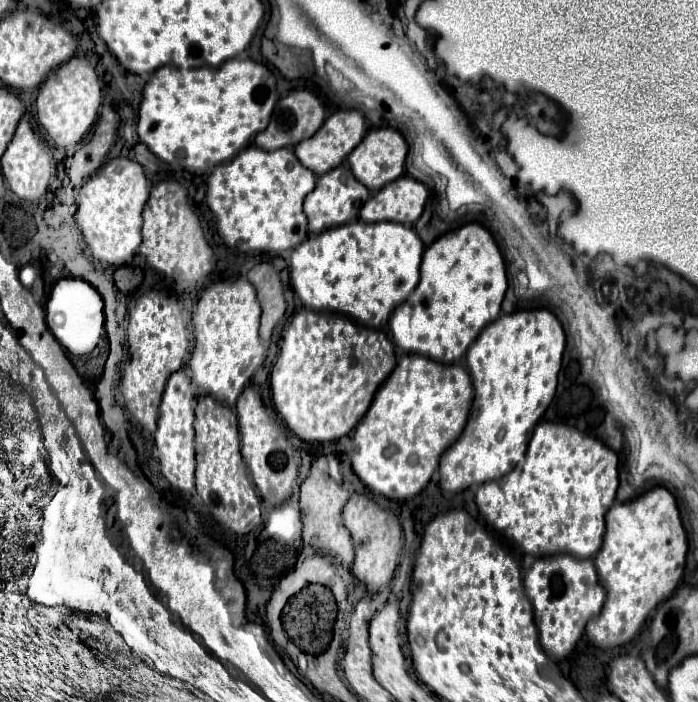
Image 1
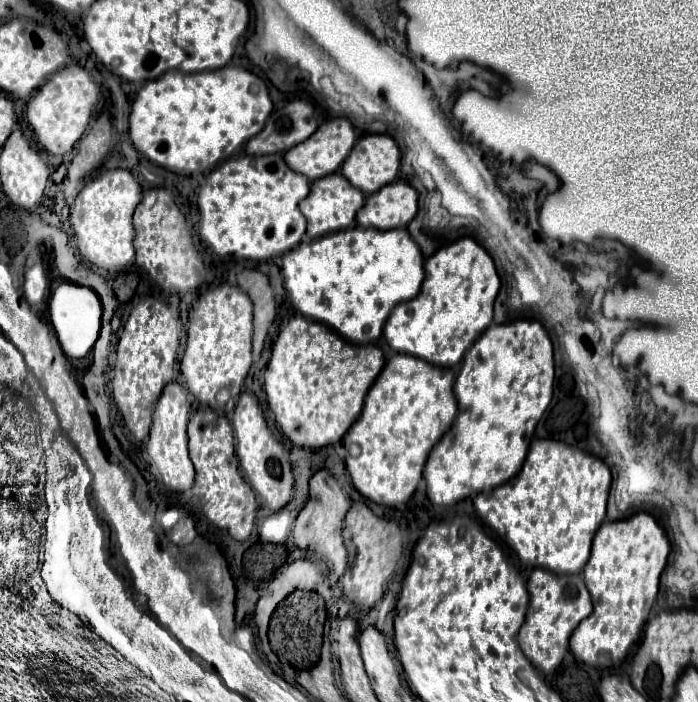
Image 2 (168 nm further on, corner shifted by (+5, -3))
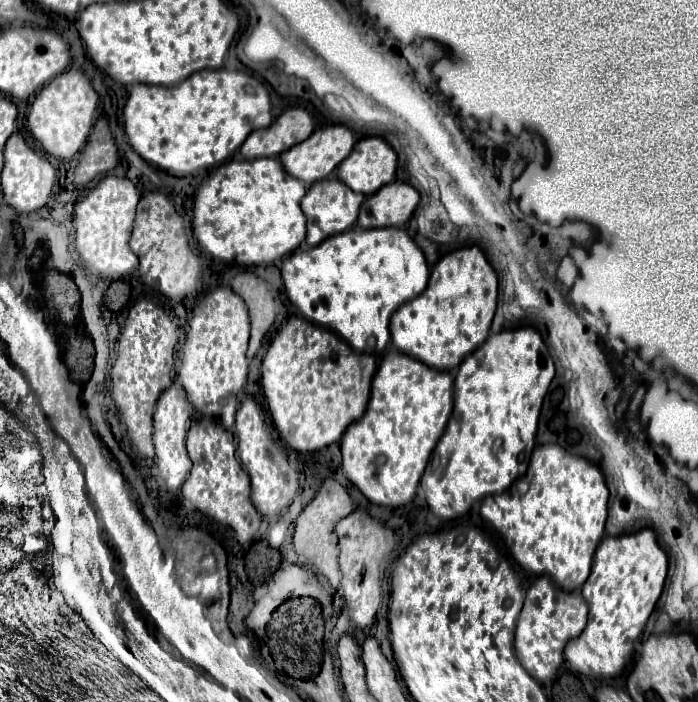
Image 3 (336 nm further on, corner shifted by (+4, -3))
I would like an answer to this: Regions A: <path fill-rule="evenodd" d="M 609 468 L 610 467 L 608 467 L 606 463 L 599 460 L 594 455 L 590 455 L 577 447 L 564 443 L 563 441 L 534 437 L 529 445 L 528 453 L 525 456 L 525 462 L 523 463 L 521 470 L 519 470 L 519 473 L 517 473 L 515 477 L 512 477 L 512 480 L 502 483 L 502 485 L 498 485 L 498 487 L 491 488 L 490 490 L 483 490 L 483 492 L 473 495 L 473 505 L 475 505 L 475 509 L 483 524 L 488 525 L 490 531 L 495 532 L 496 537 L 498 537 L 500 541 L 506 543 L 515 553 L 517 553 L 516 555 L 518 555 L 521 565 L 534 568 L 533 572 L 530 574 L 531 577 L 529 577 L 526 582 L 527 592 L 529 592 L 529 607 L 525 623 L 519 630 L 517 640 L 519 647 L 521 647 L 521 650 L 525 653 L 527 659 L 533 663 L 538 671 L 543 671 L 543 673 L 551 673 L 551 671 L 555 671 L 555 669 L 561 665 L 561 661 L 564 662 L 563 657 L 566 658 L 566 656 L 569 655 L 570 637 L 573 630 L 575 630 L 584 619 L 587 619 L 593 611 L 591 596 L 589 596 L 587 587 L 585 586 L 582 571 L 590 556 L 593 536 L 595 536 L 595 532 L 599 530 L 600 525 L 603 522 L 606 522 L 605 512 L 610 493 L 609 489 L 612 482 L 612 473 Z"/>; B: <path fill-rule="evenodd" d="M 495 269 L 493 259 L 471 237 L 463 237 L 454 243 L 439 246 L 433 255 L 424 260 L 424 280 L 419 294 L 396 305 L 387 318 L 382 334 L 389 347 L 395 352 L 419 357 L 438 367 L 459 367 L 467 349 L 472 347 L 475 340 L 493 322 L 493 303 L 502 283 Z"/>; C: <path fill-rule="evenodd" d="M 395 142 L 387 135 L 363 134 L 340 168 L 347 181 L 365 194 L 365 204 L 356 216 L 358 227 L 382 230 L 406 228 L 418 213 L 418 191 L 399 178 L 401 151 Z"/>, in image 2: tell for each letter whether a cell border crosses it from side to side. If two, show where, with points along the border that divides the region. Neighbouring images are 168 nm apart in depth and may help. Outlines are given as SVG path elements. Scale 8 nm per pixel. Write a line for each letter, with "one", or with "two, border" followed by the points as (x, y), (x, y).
A: two, border (534, 568), (542, 567), (558, 573), (578, 572), (581, 574)
B: one
C: two, border (399, 178), (384, 184), (365, 196)

